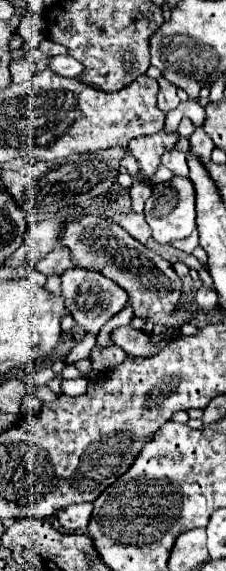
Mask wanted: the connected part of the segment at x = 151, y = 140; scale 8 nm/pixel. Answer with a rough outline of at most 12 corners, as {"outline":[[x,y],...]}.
{"outline":[[159,131],[129,143],[141,175],[155,175],[161,155],[171,151],[179,133]]}

